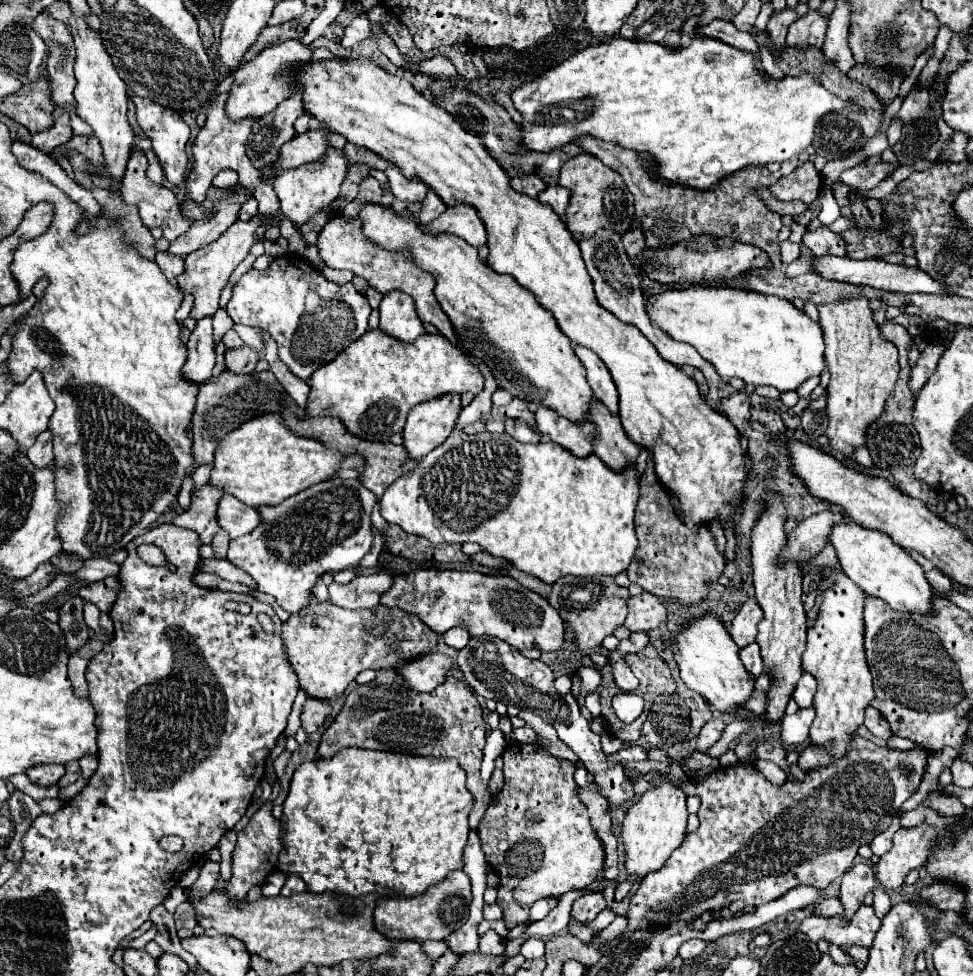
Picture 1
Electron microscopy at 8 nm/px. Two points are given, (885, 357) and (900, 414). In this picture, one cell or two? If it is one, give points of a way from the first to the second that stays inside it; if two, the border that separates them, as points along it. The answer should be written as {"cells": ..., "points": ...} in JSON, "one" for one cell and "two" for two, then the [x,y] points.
{"cells":"two","points":[[866,446],[868,427],[879,416],[882,416],[885,402],[888,400],[889,394],[893,392],[900,368],[897,348],[881,336],[880,327]]}

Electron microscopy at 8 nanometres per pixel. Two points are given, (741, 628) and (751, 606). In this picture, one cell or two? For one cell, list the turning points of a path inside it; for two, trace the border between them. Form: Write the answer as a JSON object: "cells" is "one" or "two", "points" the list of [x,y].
{"cells":"one","points":[[746,611]]}

